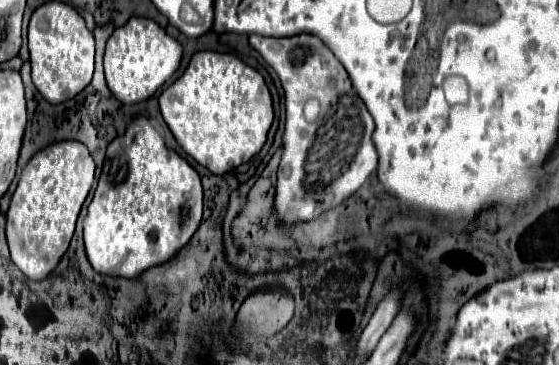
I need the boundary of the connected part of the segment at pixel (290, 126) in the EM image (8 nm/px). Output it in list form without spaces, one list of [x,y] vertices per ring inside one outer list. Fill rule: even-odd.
[[[250,34],[250,44],[276,70],[286,94],[284,154],[278,168],[274,200],[278,218],[284,222],[284,226],[314,220],[328,208],[334,208],[344,198],[352,196],[376,170],[378,154],[372,144],[374,120],[352,88],[344,66],[314,34],[298,34],[288,38]],[[310,98],[316,98],[322,108],[320,118],[314,122],[304,118],[304,104]]]

